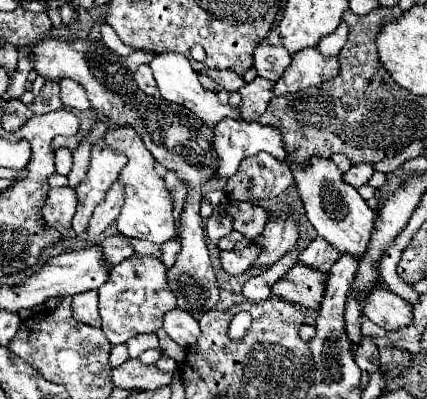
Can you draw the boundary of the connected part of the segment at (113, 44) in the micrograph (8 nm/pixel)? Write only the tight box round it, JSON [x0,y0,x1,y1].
[102,24,132,56]

